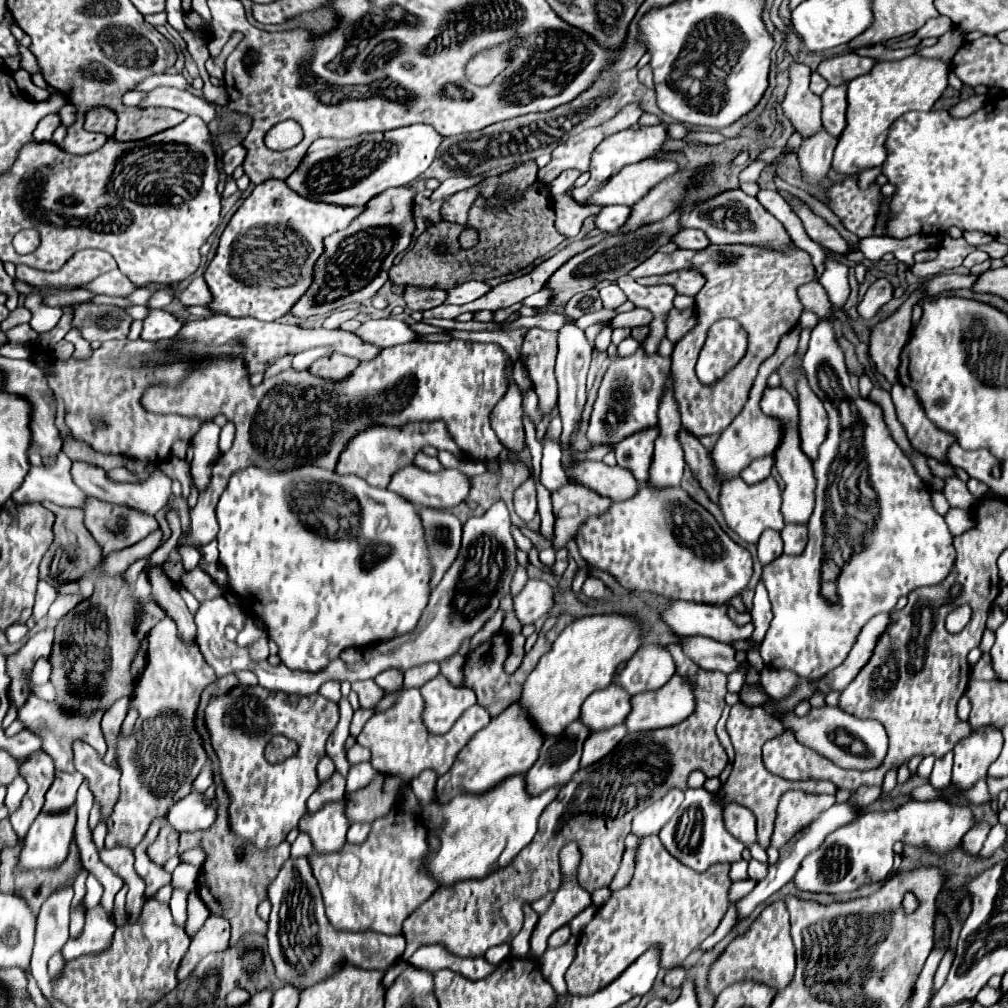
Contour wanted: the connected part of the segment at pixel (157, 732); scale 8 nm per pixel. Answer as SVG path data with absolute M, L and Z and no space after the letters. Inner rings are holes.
M169 616L163 618L149 634L149 654L147 654L147 666L141 672L141 676L135 682L135 694L129 702L129 710L135 708L139 712L139 718L135 722L135 728L129 736L117 734L117 750L115 750L115 762L121 770L121 796L119 802L107 822L107 838L105 848L113 846L125 846L135 848L147 834L151 822L155 818L165 818L173 802L185 798L191 792L191 784L205 766L207 752L203 748L203 740L199 732L195 730L195 714L199 708L201 692L217 680L213 668L205 664L205 658L201 656L197 644L183 642L177 634L175 620Z

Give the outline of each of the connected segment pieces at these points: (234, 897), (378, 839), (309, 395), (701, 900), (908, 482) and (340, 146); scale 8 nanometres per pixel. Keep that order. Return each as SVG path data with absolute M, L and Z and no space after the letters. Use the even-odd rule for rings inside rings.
M209 746L209 758L213 762L213 778L217 784L217 802L219 802L219 810L217 810L217 820L211 828L207 830L199 830L199 832L187 832L181 834L179 838L179 850L189 850L189 848L203 848L207 852L207 860L199 872L199 882L197 882L197 892L201 896L201 900L205 902L205 906L209 908L211 914L219 914L225 916L231 922L231 944L235 944L243 934L247 932L257 932L257 934L265 934L267 922L261 920L257 916L257 904L261 900L265 900L265 892L267 892L267 884L273 882L273 876L277 876L277 872L281 870L281 864L289 858L289 842L281 842L275 848L267 848L267 850L259 850L255 848L251 842L241 840L229 826L229 816L227 816L227 808L229 808L229 794L221 782L221 774L219 774L219 758L213 750L213 746Z
M393 810L371 826L373 830L365 844L323 854L319 856L321 862L311 862L311 868L319 882L329 922L337 930L373 930L393 936L401 934L403 920L439 888L439 882L425 868L429 844L423 824Z
M463 340L449 342L407 342L399 346L391 346L381 350L381 354L369 362L361 362L351 376L345 380L325 380L311 372L285 370L273 378L265 378L259 386L249 384L249 374L243 358L239 356L221 356L221 358L199 358L195 360L195 368L175 386L165 382L151 384L145 388L141 396L141 406L153 414L179 414L179 416L196 417L209 421L212 416L225 414L229 422L235 424L235 440L229 452L221 454L212 468L212 478L209 486L199 496L197 506L191 512L191 536L189 540L181 540L181 544L209 544L213 534L217 534L217 518L215 508L221 492L227 488L233 472L243 470L247 466L267 468L275 472L291 470L301 464L315 464L325 470L335 470L337 460L351 438L359 432L373 426L403 426L407 422L421 420L443 420L463 450L463 454L471 460L495 460L503 450L495 432L489 424L489 412L493 406L505 396L507 382L507 362L509 356L503 352L499 344L477 344Z
M657 836L643 838L635 854L635 874L629 886L613 892L581 930L575 960L565 972L567 990L575 996L587 996L605 988L651 946L661 946L665 970L679 966L717 930L729 908L729 886L729 864L717 864L699 874L673 860Z
M821 318L811 332L803 368L811 390L829 414L829 436L821 446L817 464L813 464L817 504L809 520L809 542L805 552L801 556L781 554L777 560L763 566L761 582L769 592L775 616L761 642L761 658L769 668L785 668L801 678L819 680L847 658L869 618L891 612L897 600L915 588L941 584L953 570L955 548L943 516L937 514L931 504L931 488L927 490L927 484L917 476L911 460L889 436L883 410L859 394L853 394L843 350L827 318ZM841 406L847 406L851 412L845 420L841 416ZM839 460L855 460L855 472L865 472L875 492L877 514L871 530L865 532L861 542L853 540L851 554L825 554L825 492L827 486L831 486L831 472ZM827 560L837 560L831 562L831 568L837 568L835 584L839 600L835 604L821 596L823 566Z
M413 124L355 138L317 138L299 168L285 180L297 194L327 204L367 204L391 186L407 186L435 160L443 136L429 124Z

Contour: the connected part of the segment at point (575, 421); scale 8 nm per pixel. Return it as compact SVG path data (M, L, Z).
M567 318L567 324L557 332L557 344L559 344L559 354L557 354L557 366L555 366L555 376L559 382L559 404L557 410L563 418L563 434L561 434L561 442L563 442L563 462L573 462L569 456L569 434L579 426L579 418L583 412L583 404L585 404L585 376L589 370L589 362L591 362L591 344L585 338L585 332L579 330L571 318Z

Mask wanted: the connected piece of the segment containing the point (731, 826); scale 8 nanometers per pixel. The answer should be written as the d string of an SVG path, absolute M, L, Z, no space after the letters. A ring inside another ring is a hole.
M729 804L723 810L723 822L725 822L725 830L735 836L739 842L745 844L745 848L751 848L751 844L755 842L755 820L753 820L753 812L749 812L749 808L739 806L739 804Z

